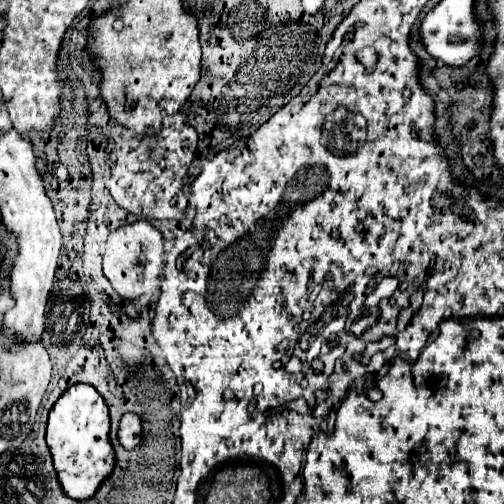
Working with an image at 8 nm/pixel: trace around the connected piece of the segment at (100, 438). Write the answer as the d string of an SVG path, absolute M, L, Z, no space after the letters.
M88 384L70 386L54 404L48 418L46 440L60 476L64 494L74 500L90 500L102 482L114 472L116 454L110 442L110 416L104 398Z

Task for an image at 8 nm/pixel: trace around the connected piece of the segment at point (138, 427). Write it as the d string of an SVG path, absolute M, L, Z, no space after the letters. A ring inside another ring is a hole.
M124 414L120 420L120 428L118 428L118 438L122 442L122 446L126 450L132 450L138 446L140 438L142 438L142 424L140 424L140 416L138 414Z

